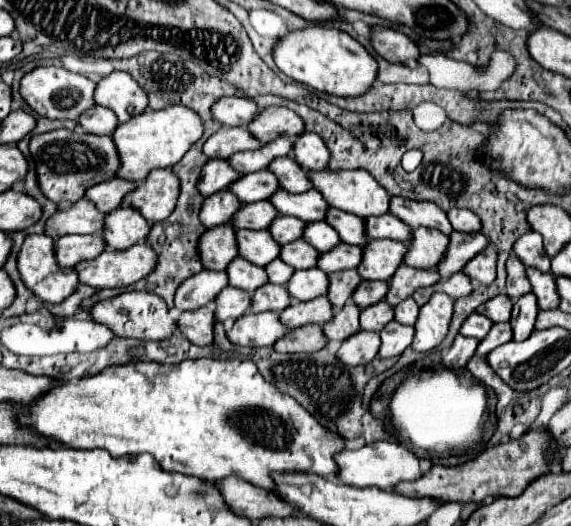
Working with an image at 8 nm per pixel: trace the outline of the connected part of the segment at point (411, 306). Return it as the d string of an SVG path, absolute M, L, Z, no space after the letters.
M408 298L406 302L400 302L398 304L398 308L394 308L396 310L396 322L400 322L400 324L406 324L406 326L414 326L416 324L416 320L418 320L418 312L420 312L420 306L412 300L412 298Z

